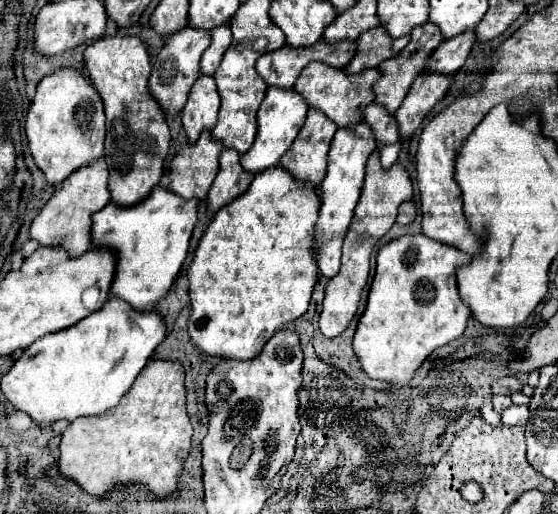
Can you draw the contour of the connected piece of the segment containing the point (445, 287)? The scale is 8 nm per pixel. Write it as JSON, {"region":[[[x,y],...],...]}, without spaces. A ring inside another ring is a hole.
{"region":[[[403,235],[379,249],[375,277],[367,295],[367,307],[359,317],[359,325],[353,337],[353,353],[367,377],[407,385],[423,361],[439,347],[459,339],[465,333],[471,311],[461,303],[457,293],[457,269],[469,265],[471,257],[455,247],[441,245],[427,235]]]}

